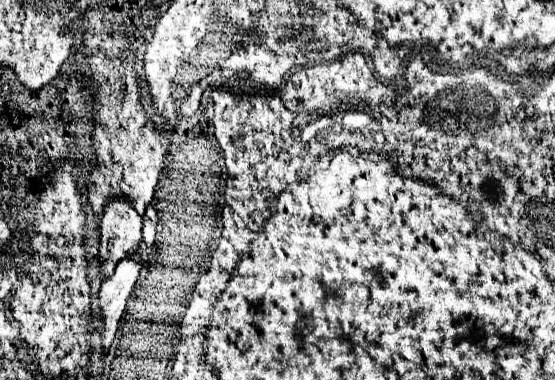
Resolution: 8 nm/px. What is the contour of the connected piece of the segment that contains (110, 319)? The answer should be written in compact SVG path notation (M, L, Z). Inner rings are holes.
M135 252L127 258L123 258L117 264L113 276L105 278L105 282L101 284L99 306L103 308L103 316L105 316L105 332L103 332L105 348L109 348L113 342L119 320L121 320L123 310L127 306L127 298L129 298L137 278L139 278L141 268L143 268L141 252Z

